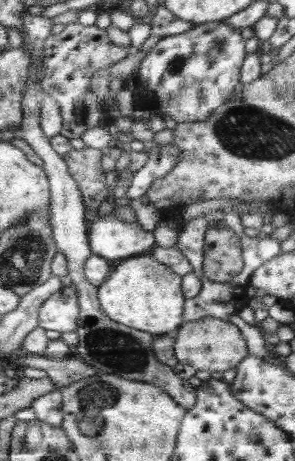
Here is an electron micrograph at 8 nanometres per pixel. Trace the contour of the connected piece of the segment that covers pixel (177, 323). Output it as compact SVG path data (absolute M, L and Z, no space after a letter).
M150 253L130 257L117 266L105 285L99 287L102 308L113 320L138 330L155 336L175 335L185 324L185 308L189 300L184 280L185 277Z

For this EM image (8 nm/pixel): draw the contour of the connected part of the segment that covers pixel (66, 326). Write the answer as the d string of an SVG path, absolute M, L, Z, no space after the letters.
M78 285L62 287L41 308L41 326L46 330L77 333L81 318Z

